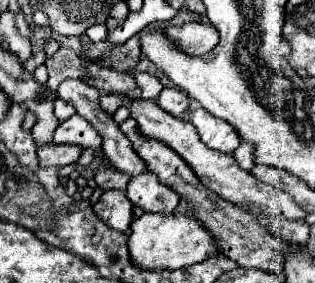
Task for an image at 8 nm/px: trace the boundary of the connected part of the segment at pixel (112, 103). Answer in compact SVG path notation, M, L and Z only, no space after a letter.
M100 95L100 107L106 111L106 113L114 113L116 109L118 109L118 105L120 105L120 97L116 97L116 95Z

